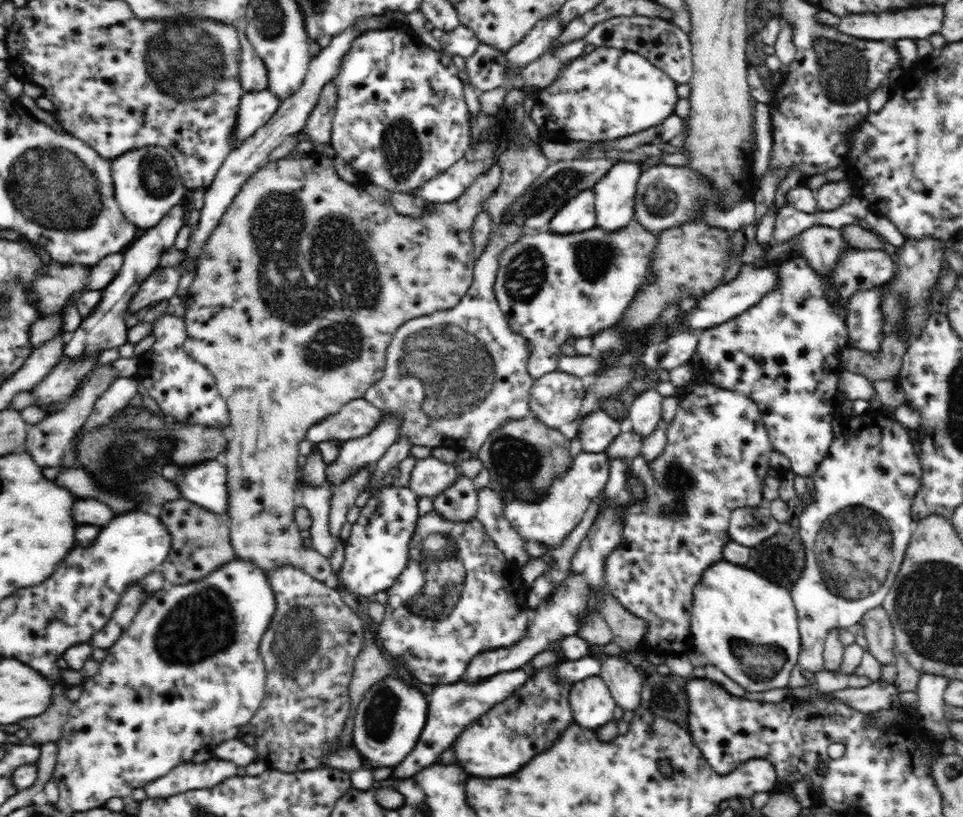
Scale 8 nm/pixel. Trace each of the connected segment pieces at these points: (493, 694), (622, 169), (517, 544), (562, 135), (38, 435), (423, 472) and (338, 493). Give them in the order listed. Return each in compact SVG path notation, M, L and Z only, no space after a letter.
M522 669L504 671L493 677L481 679L476 682L458 681L450 684L435 685L432 694L426 696L428 701L428 718L418 738L416 748L406 756L398 766L393 767L393 774L389 778L405 779L414 776L416 772L424 770L426 766L432 766L436 762L436 756L440 756L446 748L450 748L458 735L476 718L486 714L494 704L504 702L510 694L514 694L520 686L524 686L530 676L534 676L536 670Z
M616 160L616 164L593 186L596 227L614 232L622 230L634 219L634 196L641 174L639 164Z
M483 487L477 490L477 519L482 523L484 530L496 543L496 547L504 553L514 565L524 566L533 557L526 553L524 540L510 521L504 517L505 498L492 487Z
M600 46L592 53L572 58L550 86L537 89L531 118L538 125L543 142L600 142L624 138L659 126L675 114L678 85L637 52Z
M111 364L94 369L93 373L87 378L86 384L82 386L82 390L78 392L78 396L76 398L71 397L62 410L52 412L37 424L27 424L27 436L23 448L30 451L30 455L34 462L38 464L38 467L50 468L50 466L56 466L60 460L66 457L66 452L70 450L74 438L80 428L84 426L88 414L94 410L94 404L108 391L112 382L118 377L118 373L112 368Z
M422 458L417 460L414 470L411 472L409 487L422 497L438 497L454 481L457 481L458 467L455 464L441 462L438 458Z
M374 466L362 468L331 488L333 495L330 500L329 531L335 537L339 537L340 529L346 522L346 514L355 505L356 498L368 488L374 470Z

